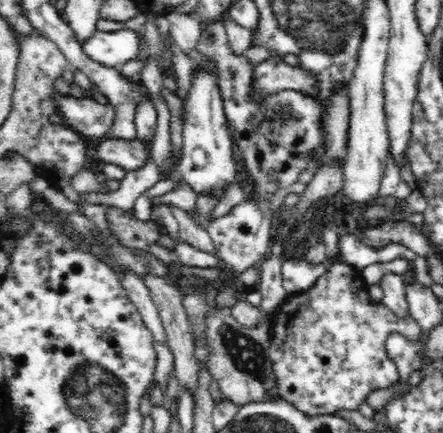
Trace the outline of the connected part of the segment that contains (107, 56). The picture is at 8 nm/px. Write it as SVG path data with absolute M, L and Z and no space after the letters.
M96 29L82 44L86 56L101 65L118 68L125 62L134 61L140 48L140 35L137 32L121 29L104 32Z

